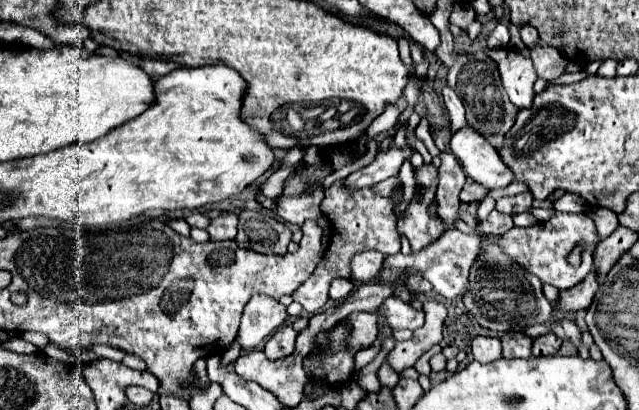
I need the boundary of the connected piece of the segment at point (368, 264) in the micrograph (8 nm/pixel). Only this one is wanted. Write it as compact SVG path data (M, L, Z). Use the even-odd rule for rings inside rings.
M365 251L355 255L351 267L353 267L353 279L355 281L379 281L379 271L385 261L385 253L379 251Z

